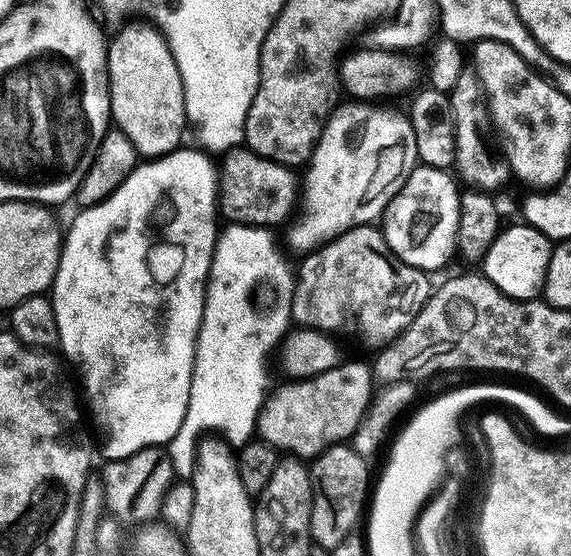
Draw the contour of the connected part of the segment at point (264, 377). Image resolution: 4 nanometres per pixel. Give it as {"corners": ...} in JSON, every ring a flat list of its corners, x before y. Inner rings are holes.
{"corners":[[229,222,226,227,217,234,212,268,208,274,208,293,196,342,186,417,166,447,175,474,180,477,193,470,193,459,203,431,215,433,236,449,253,438,260,422,260,410,270,394,268,358,279,343,281,346,294,323,294,267,276,248,276,239,272,236,275,234,266,227,238,222],[256,287,260,287,261,297,268,299,268,303,261,307,256,307]]}

